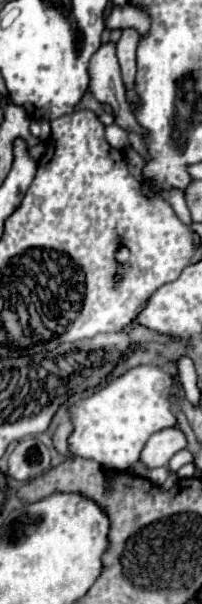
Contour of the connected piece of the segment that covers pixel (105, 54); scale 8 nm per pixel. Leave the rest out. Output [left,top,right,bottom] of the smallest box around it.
[89,43,141,133]

